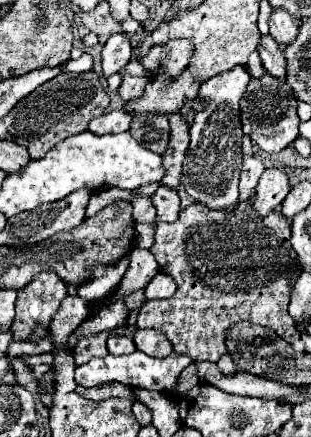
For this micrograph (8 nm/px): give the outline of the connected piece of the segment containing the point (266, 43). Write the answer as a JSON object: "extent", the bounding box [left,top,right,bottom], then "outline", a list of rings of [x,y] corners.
{"extent":[257,34,285,78],"outline":[[[269,34],[259,38],[257,52],[261,56],[263,68],[269,74],[273,74],[277,78],[285,78],[285,56],[283,56],[283,48]]]}

